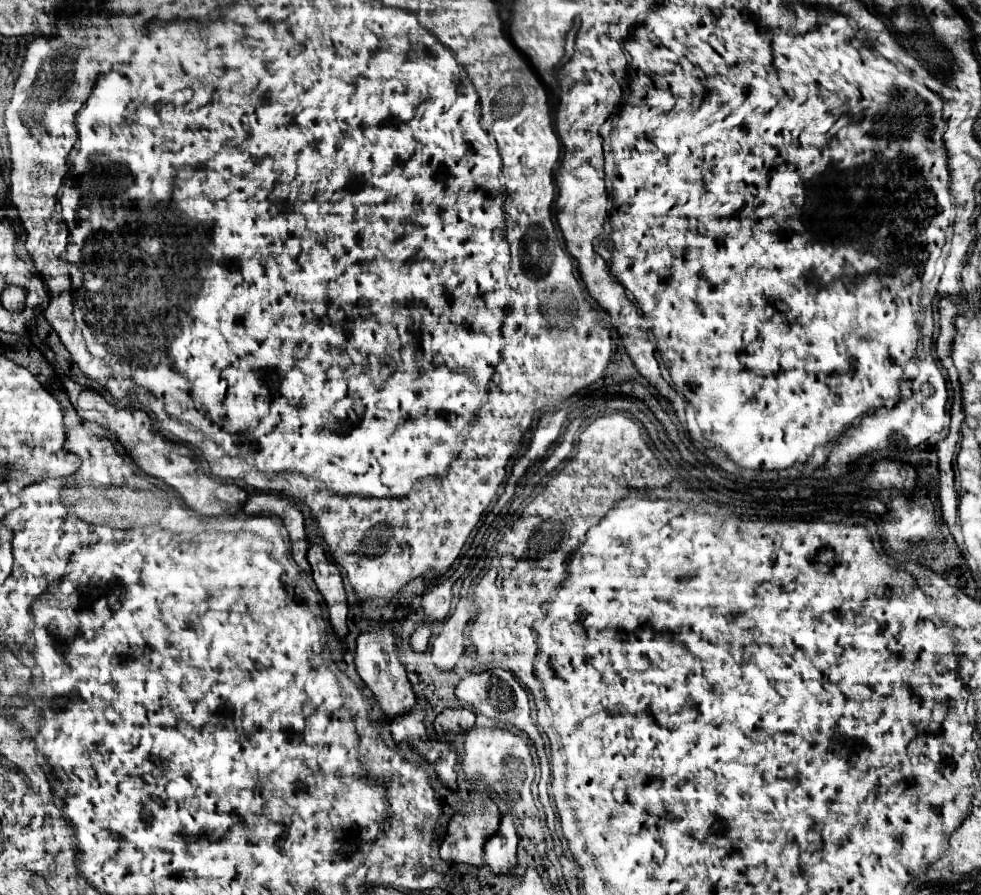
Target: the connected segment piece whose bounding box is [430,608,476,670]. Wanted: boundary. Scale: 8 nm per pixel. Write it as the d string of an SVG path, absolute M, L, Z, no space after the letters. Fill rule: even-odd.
M454 610L444 622L442 632L432 640L432 662L440 670L454 670L458 658L464 654L464 628L474 618L474 610Z

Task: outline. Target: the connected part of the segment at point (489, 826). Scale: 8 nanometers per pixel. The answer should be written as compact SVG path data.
M484 798L484 806L476 814L456 814L446 830L446 838L440 844L440 858L446 862L468 864L482 868L482 850L486 838L498 832L500 814L492 798Z

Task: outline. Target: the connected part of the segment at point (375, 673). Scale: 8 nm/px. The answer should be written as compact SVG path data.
M360 634L356 644L356 670L366 686L374 692L378 706L384 712L384 720L392 722L394 718L398 718L398 714L402 714L402 710L410 710L410 706L414 706L414 692L406 678L406 670L398 662L398 648L394 644L394 638L388 642L390 652L384 652L378 642L378 634Z

